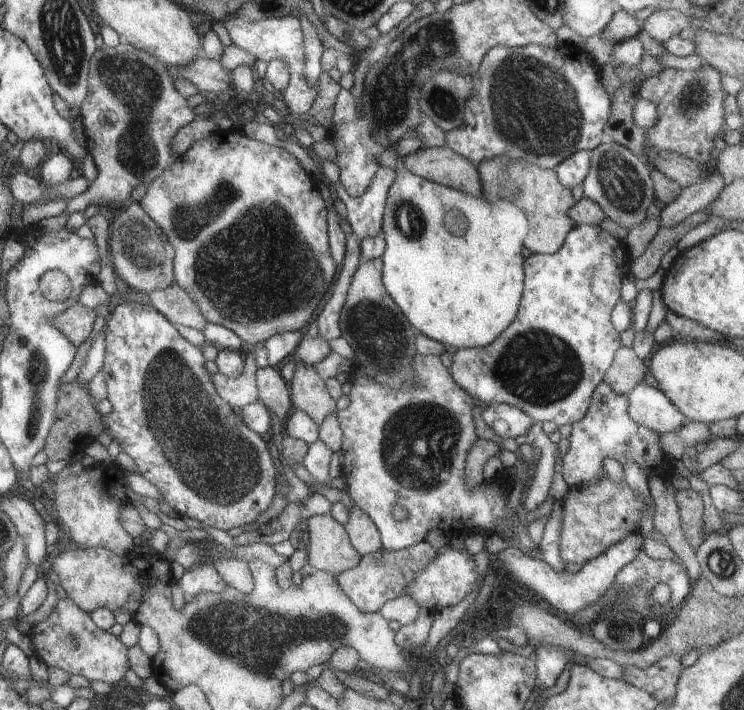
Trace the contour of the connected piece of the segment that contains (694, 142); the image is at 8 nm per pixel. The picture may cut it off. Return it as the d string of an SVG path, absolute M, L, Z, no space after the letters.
M710 65L696 70L668 68L660 74L648 77L640 85L640 99L656 106L656 123L647 131L650 148L656 152L676 152L689 157L703 167L718 138L728 130L725 121L725 101L728 99L721 82L721 73Z

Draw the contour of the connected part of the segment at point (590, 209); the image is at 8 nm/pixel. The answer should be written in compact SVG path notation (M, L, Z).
M506 156L485 160L484 163L477 164L477 169L481 174L485 199L508 199L526 208L528 229L532 230L532 234L530 236L524 234L522 244L532 254L554 254L565 246L565 241L575 226L582 224L600 226L606 218L600 204L596 204L594 200L585 197L580 201L574 200L571 190L558 181L554 169L540 168L536 164L522 160L510 160Z

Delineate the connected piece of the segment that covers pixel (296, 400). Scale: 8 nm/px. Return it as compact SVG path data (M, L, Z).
M295 363L294 378L289 383L292 404L296 409L310 414L310 418L320 426L326 416L337 411L337 401L333 399L314 365Z

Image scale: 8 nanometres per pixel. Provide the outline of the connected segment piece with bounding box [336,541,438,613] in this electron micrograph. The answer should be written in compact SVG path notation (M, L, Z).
M426 541L396 551L382 548L379 552L372 552L370 555L364 554L361 556L361 564L358 564L357 568L342 572L336 578L341 584L341 589L348 594L349 600L358 609L374 613L390 600L408 596L408 592L406 592L408 584L412 584L416 574L420 570L424 570L424 566L428 566L428 562L432 562L437 554L438 551L434 550L434 547Z

